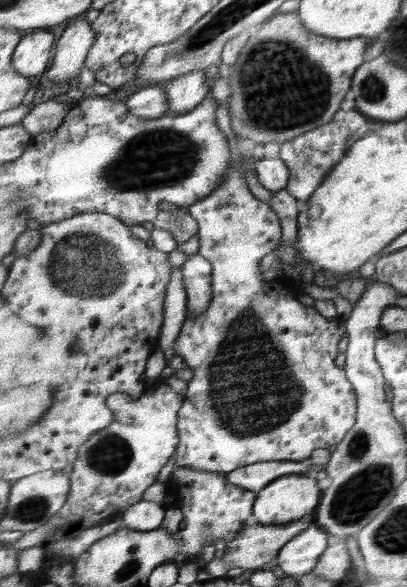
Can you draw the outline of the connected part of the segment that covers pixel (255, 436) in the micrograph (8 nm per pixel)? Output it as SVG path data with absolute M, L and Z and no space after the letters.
M240 158L241 166L237 168L237 166L233 166L231 164L229 172L226 174L226 181L224 176L224 181L222 185L209 197L205 197L205 200L202 200L200 203L194 204L190 208L190 214L194 216L200 222L200 249L199 253L203 256L206 256L211 262L214 264L214 281L213 281L213 290L214 290L214 301L211 302L211 306L209 309L206 310L206 313L201 313L196 317L191 317L191 314L188 318L188 321L185 323L183 332L181 332L181 336L177 339L175 343L174 350L176 354L182 356L185 360L186 364L194 371L194 377L190 380L191 381L191 390L188 394L187 400L183 405L183 409L180 411L180 424L179 424L179 431L182 438L181 444L179 449L177 450L177 462L176 466L190 466L193 467L193 470L201 470L201 472L209 472L209 473L217 473L217 474L229 474L238 470L238 468L243 468L244 466L255 464L257 462L267 462L267 460L289 460L293 461L301 461L307 460L310 456L313 455L316 449L329 449L333 445L339 445L343 438L354 428L355 422L357 421L357 402L358 398L355 398L356 391L354 390L353 383L348 379L345 378L345 371L341 370L339 366L335 366L335 358L337 358L337 342L341 340L341 336L343 336L345 332L345 324L341 318L327 320L326 317L323 315L317 314L315 312L315 308L309 308L309 306L303 306L299 300L295 300L295 298L289 298L287 294L283 296L283 294L277 294L277 292L273 292L273 288L269 285L269 283L261 280L261 276L259 276L259 260L265 256L265 254L269 254L277 244L279 244L279 240L281 240L281 226L279 226L279 218L277 218L277 214L273 212L272 208L269 208L269 204L265 204L265 202L260 200L255 200L255 196L249 192L249 188L247 188L247 161L243 158Z

